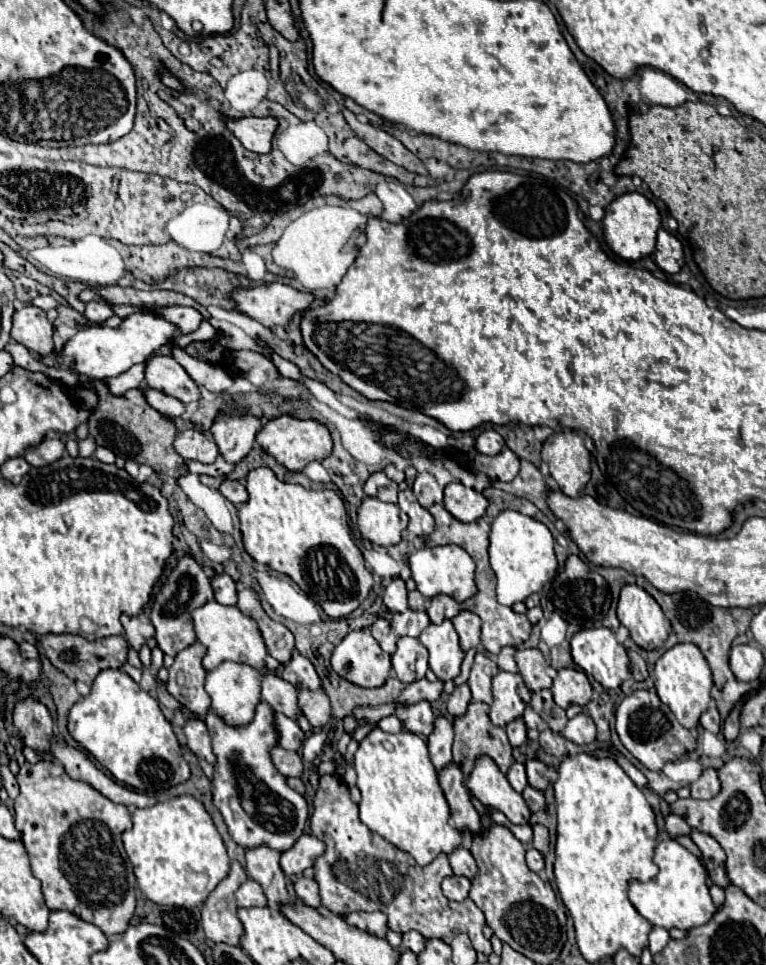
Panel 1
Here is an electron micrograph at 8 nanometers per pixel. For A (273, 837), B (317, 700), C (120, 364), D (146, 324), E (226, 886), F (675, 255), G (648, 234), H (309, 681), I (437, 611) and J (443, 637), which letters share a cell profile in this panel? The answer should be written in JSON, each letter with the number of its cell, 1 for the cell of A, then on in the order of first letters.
{"A":1,"B":2,"C":3,"D":3,"E":4,"F":5,"G":6,"H":7,"I":8,"J":9}

